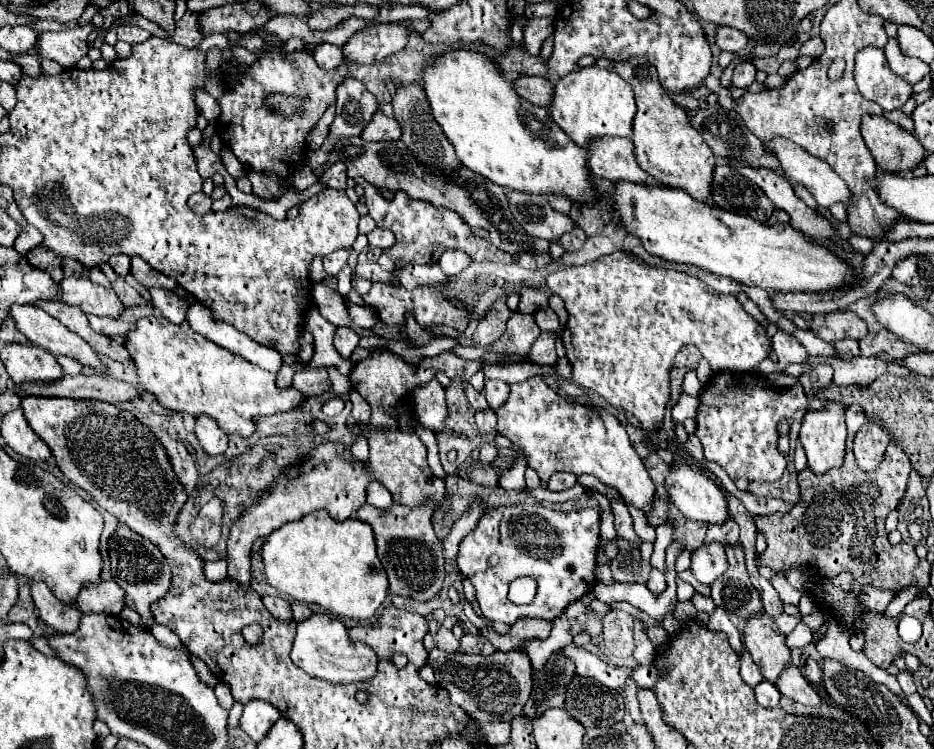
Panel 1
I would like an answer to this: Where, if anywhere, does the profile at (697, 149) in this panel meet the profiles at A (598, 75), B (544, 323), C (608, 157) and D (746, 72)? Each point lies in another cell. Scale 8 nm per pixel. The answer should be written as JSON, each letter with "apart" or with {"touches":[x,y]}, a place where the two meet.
{"A":{"touches":[634,96]},"B":"apart","C":{"touches":[637,161]},"D":"apart"}

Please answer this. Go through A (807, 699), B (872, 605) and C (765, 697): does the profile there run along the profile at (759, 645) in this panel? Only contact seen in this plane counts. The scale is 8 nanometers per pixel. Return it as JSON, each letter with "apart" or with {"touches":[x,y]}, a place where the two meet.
{"A":{"touches":[782,673]},"B":"apart","C":{"touches":[769,681]}}

